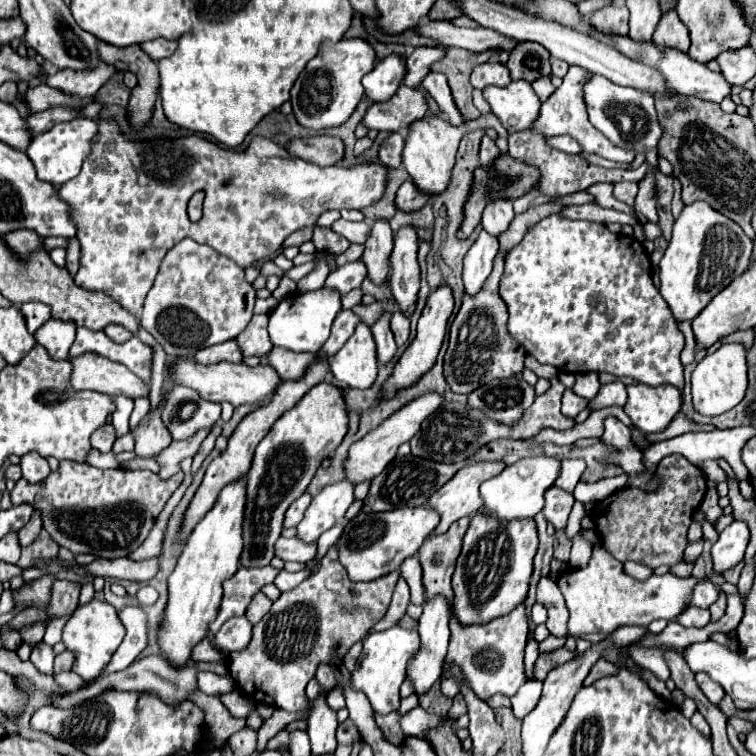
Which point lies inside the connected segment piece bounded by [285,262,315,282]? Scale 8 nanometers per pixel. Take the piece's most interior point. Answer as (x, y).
(296, 273)

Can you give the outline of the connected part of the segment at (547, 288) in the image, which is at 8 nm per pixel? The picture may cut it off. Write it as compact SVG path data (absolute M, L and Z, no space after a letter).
M552 214L537 224L533 224L523 240L505 256L505 272L499 282L499 296L507 304L509 322L507 330L509 334L527 350L527 354L535 356L541 364L551 364L559 372L609 372L613 376L629 376L637 382L649 384L649 386L661 386L661 384L673 384L675 388L683 390L683 364L679 362L679 354L683 350L683 334L679 332L675 320L671 320L671 312L667 312L667 304L663 304L663 298L659 296L659 290L655 288L651 280L651 262L649 254L645 252L643 244L635 238L629 238L625 234L615 234L609 230L597 230L599 224L588 221L573 221L561 217L559 214Z

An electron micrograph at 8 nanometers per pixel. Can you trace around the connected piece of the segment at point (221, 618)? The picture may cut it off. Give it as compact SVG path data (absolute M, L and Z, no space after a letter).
M241 566L229 580L223 582L223 598L217 612L217 618L209 624L209 630L215 634L223 622L227 622L233 616L243 616L247 610L247 604L251 602L251 596L261 590L261 586L271 584L279 570L271 566L263 568L245 568Z

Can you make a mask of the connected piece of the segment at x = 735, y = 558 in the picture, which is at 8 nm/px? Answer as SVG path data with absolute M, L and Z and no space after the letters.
M733 520L721 534L719 540L711 548L713 558L713 570L717 574L727 572L729 568L737 566L743 556L749 542L749 528L743 520Z

